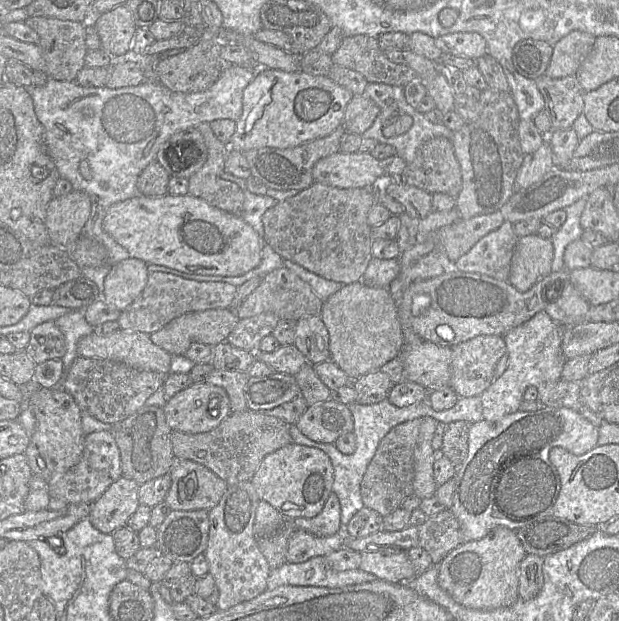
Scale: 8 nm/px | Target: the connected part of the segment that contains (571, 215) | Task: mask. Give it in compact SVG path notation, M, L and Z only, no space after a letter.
M583 197L566 207L566 220L550 238L554 248L551 272L558 272L565 269L563 255L566 247L581 237L583 228L580 224L581 215L584 211L588 197Z

